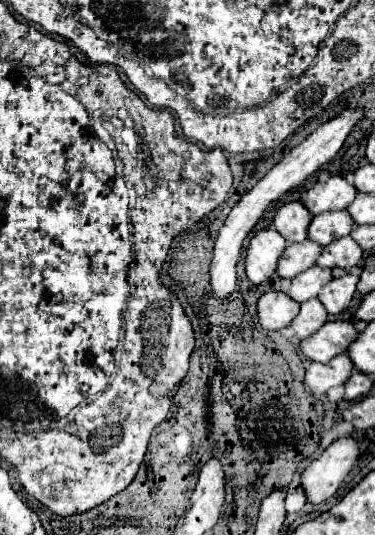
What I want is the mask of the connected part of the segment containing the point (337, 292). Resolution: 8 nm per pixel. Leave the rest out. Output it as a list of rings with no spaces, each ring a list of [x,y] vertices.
[[[347,274],[343,278],[335,278],[329,284],[325,284],[319,292],[319,300],[325,306],[325,310],[333,316],[347,312],[351,306],[357,282],[359,282],[359,276]]]

